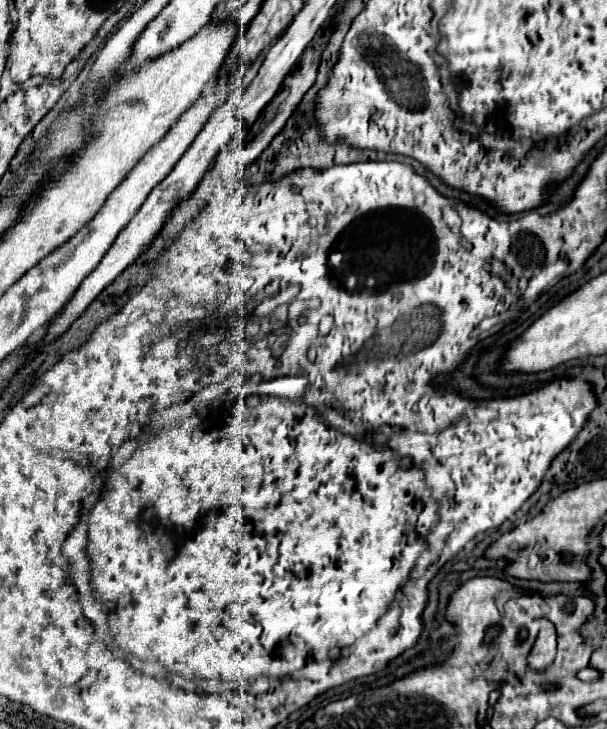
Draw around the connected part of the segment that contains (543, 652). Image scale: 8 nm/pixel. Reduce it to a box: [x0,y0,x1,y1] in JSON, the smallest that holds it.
[529,634,555,670]

